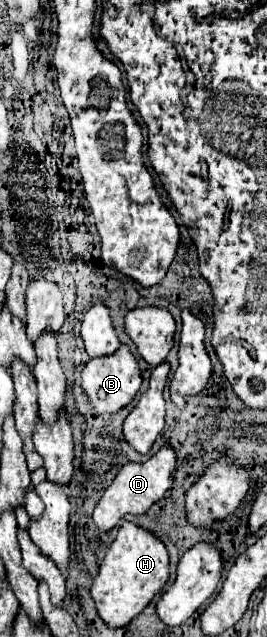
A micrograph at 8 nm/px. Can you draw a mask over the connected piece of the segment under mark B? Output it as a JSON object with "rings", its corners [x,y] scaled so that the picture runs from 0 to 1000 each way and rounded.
{"rings":[[[461,540],[431,556],[408,556],[401,562],[341,562],[303,587],[303,606],[333,619],[333,628],[371,650],[446,647],[453,641],[491,634],[528,603],[536,603],[536,593],[528,593],[521,568],[491,556],[476,540]]]}

